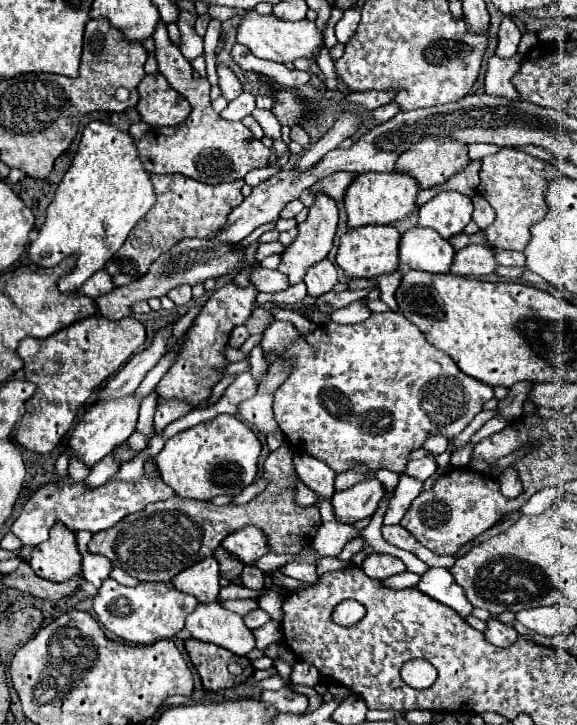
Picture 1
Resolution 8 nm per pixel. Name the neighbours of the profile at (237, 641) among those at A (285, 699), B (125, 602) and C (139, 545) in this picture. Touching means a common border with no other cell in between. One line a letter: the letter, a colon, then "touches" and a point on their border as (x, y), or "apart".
A: apart
B: touches (189, 615)
C: apart

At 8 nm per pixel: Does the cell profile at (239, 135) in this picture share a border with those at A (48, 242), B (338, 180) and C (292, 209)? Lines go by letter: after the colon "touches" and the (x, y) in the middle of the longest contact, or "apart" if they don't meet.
A: touches (141, 160)
B: apart
C: apart

